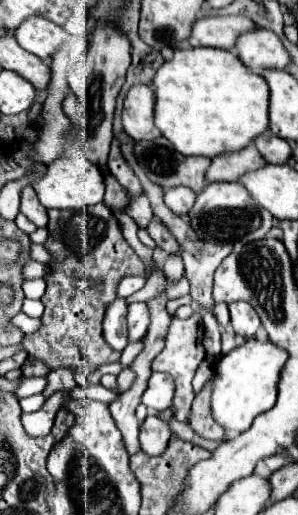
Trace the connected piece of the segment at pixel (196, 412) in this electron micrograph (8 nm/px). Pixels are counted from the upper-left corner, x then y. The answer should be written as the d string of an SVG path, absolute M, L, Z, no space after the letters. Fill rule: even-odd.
M210 377L208 383L202 387L202 391L196 393L196 399L192 403L190 425L198 435L206 439L224 439L224 429L214 421L212 409L210 409L212 387L214 387L214 377Z

